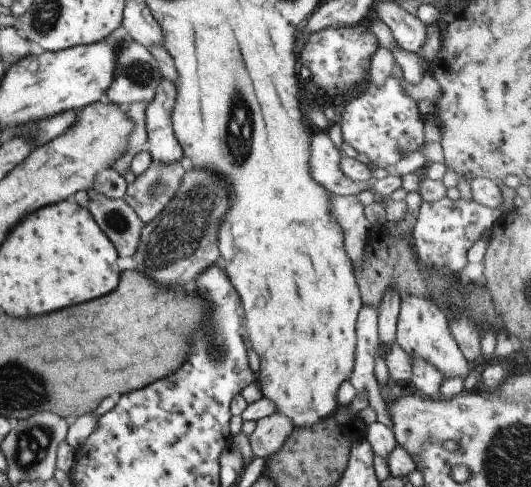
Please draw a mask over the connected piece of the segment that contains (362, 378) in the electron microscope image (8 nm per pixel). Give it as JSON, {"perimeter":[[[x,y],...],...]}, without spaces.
{"perimeter":[[[362,305],[355,323],[355,353],[352,372],[349,381],[356,395],[363,394],[369,407],[376,415],[376,421],[391,428],[391,421],[385,409],[385,402],[381,397],[373,376],[373,365],[379,351],[379,337],[377,327],[377,312],[375,307]]]}

